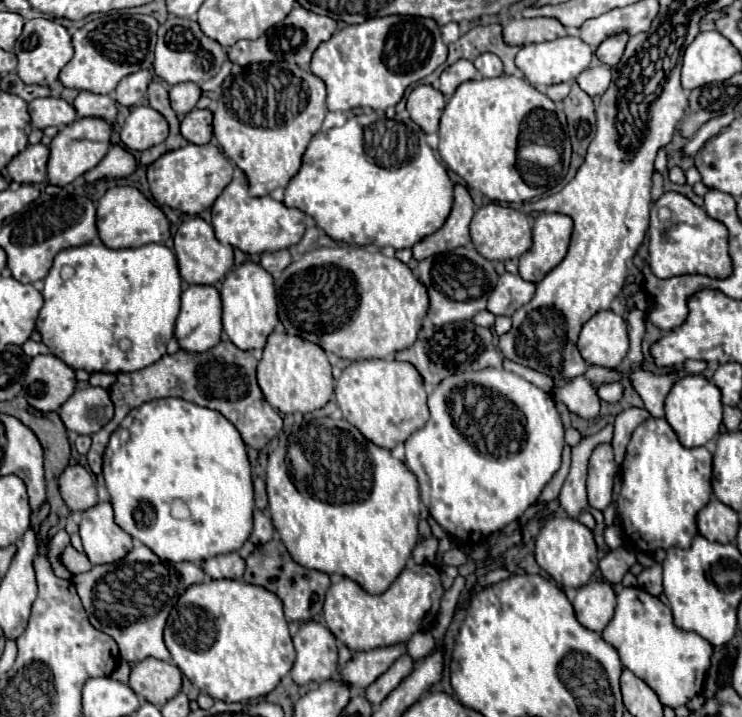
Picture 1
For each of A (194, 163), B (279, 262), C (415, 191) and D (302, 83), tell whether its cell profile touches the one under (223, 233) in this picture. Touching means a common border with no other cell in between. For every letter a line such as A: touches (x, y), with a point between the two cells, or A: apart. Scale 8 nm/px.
A: touches (222, 191)
B: touches (276, 250)
C: touches (294, 208)
D: touches (251, 194)

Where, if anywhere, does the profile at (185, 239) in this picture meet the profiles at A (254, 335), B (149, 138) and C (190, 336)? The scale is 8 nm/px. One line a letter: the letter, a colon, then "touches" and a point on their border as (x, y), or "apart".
A: touches (226, 275)
B: apart
C: touches (201, 284)

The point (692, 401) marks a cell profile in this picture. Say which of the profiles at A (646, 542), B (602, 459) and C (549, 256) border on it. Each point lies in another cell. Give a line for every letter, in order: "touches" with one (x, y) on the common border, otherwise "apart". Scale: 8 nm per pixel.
A: touches (678, 437)
B: apart
C: apart

